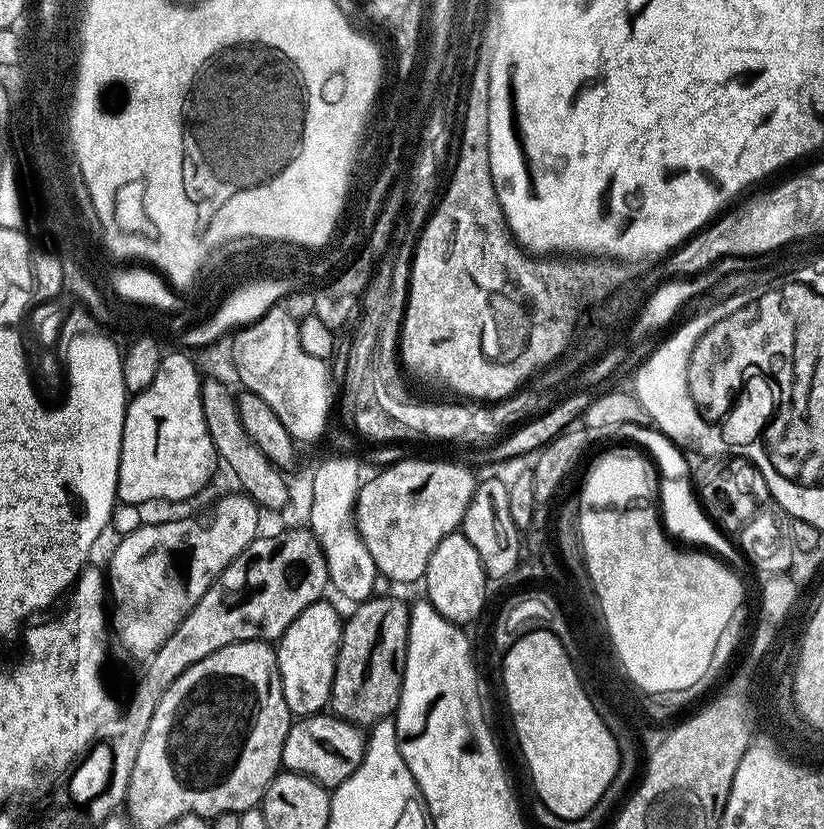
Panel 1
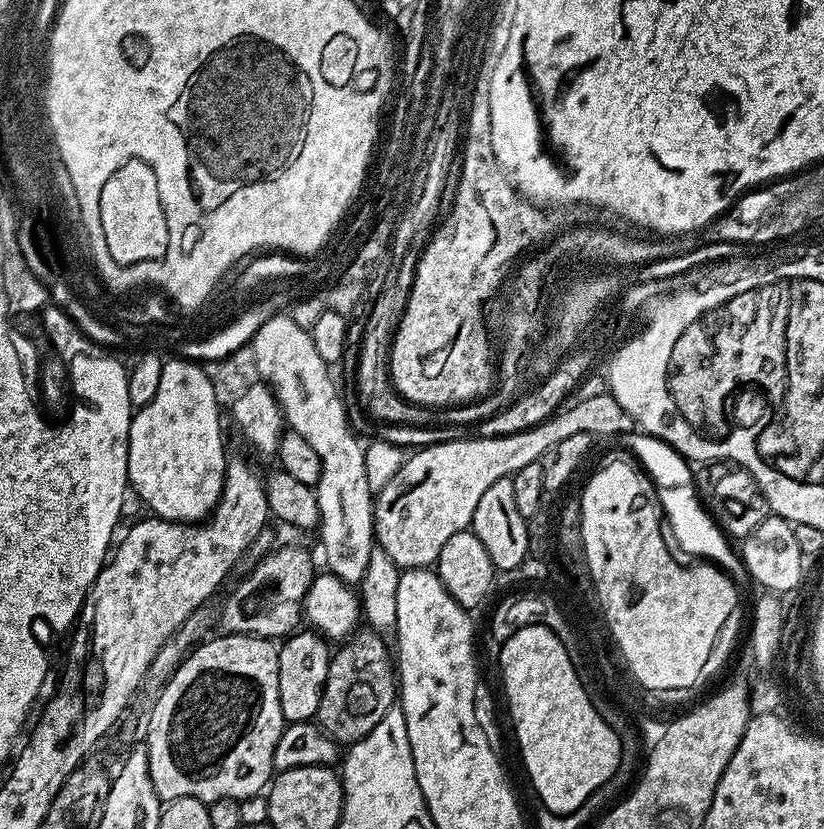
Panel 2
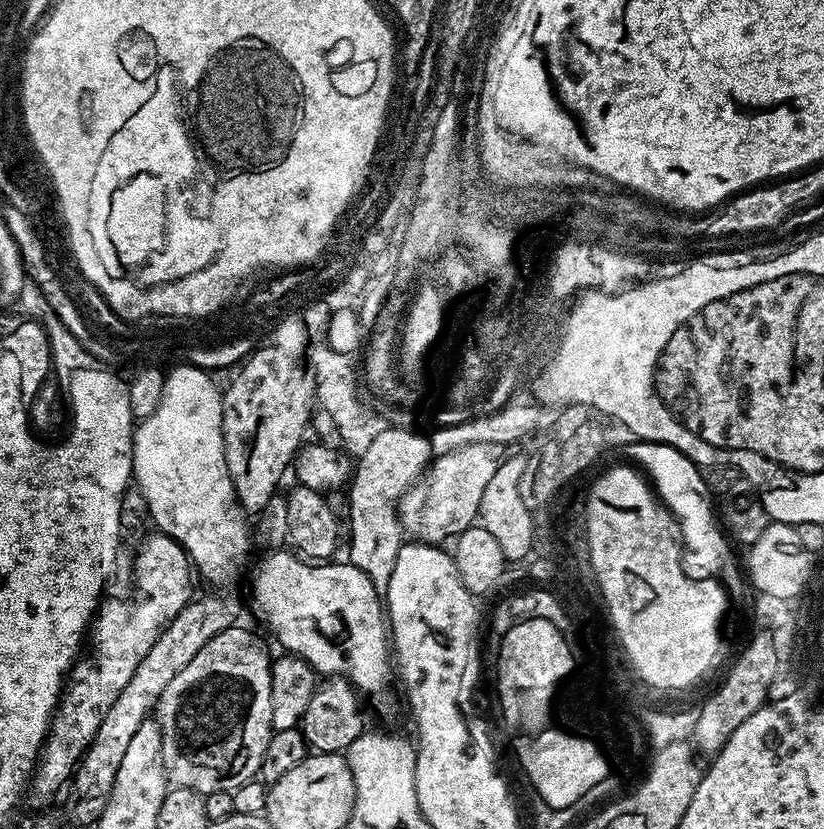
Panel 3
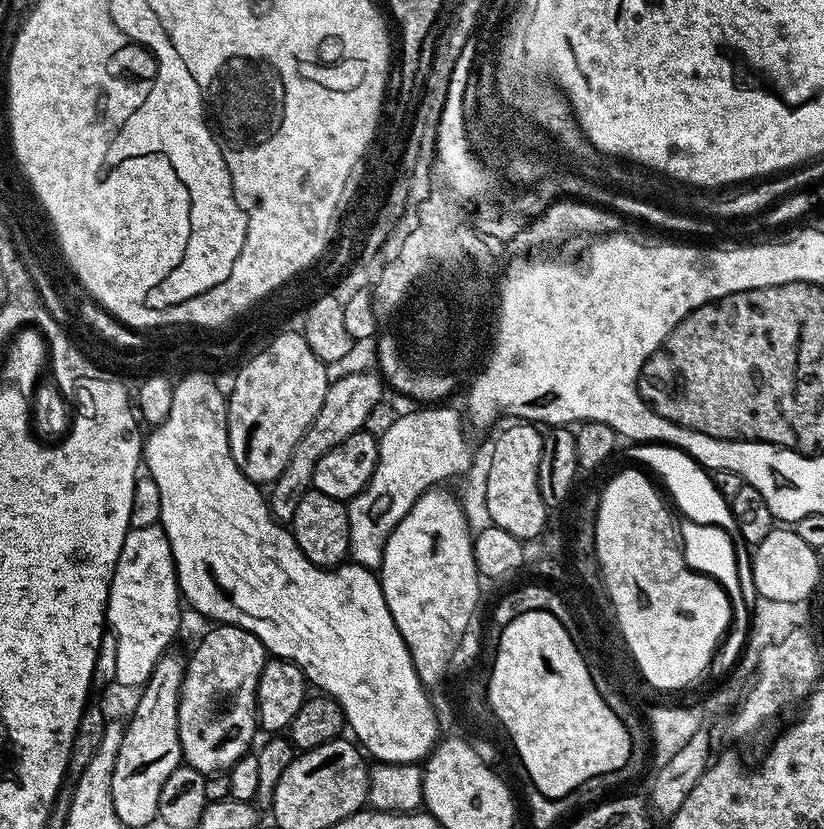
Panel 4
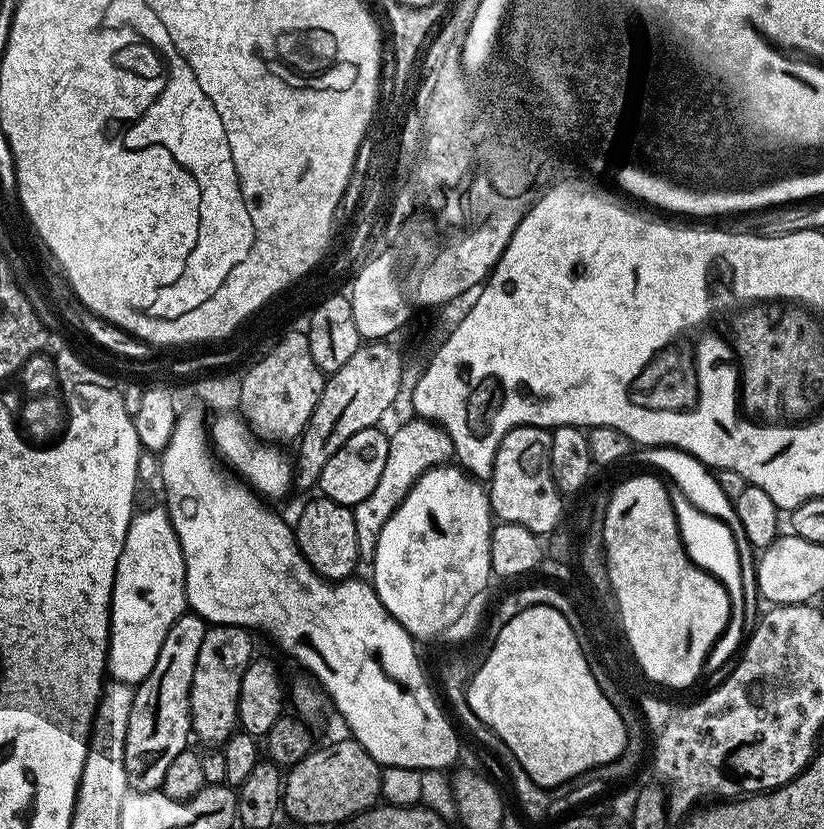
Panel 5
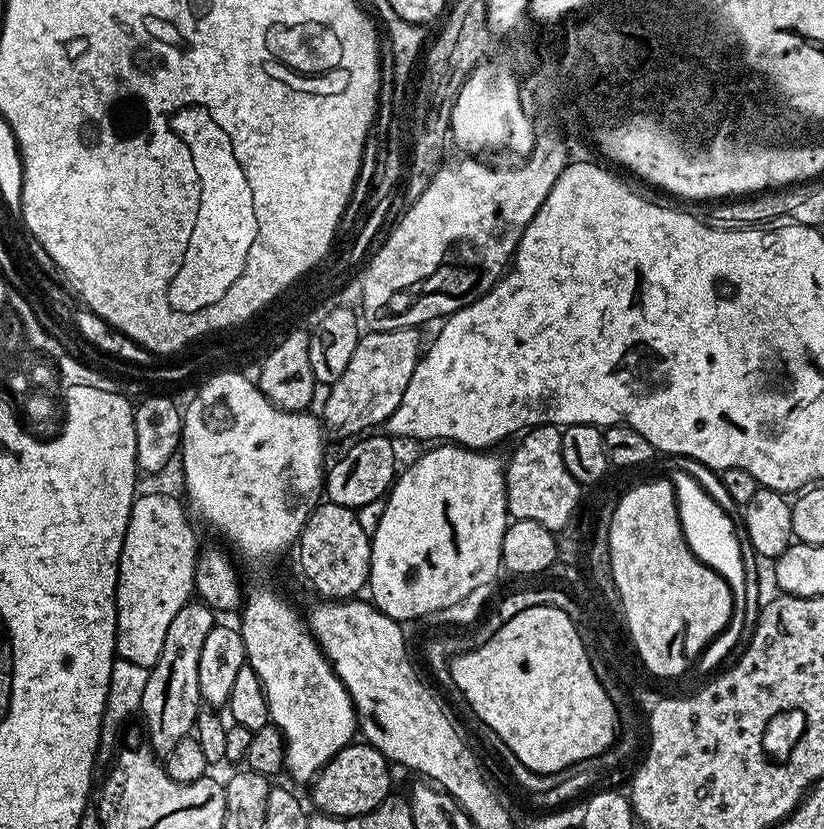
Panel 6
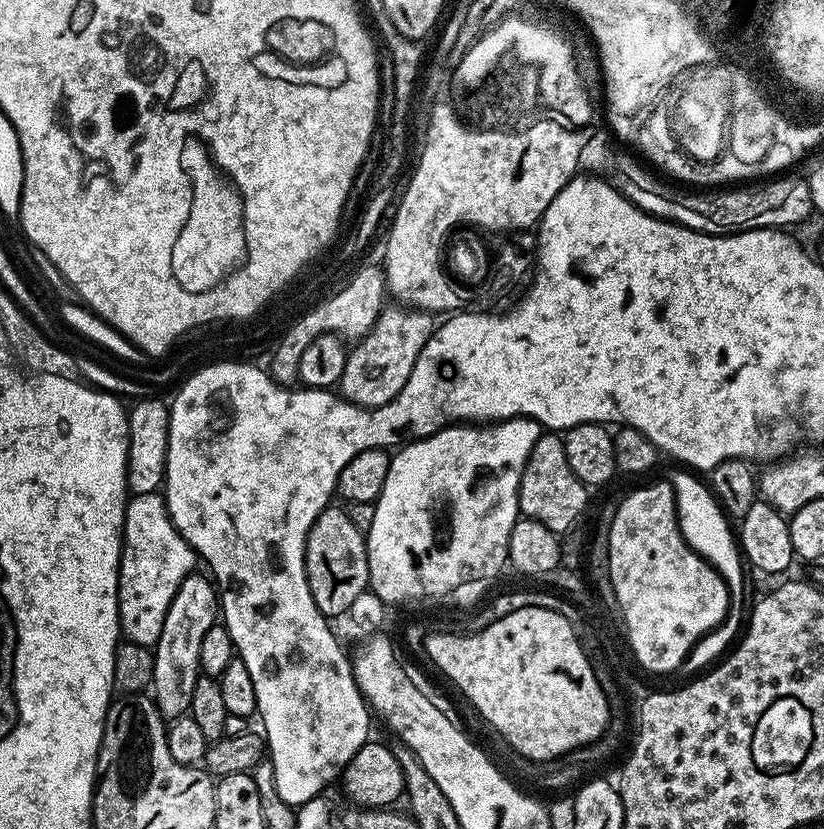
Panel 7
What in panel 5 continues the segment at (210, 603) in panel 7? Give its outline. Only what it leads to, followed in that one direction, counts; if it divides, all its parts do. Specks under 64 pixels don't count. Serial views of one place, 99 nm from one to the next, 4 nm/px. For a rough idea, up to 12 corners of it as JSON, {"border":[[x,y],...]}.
{"border":[[188,612],[135,685],[128,787],[154,792],[189,747],[207,623]]}

